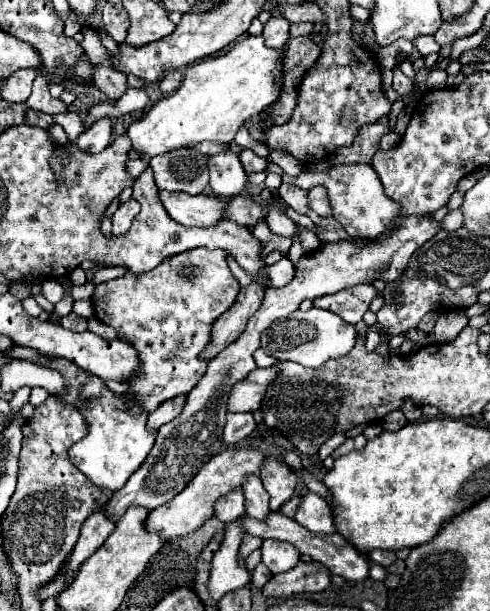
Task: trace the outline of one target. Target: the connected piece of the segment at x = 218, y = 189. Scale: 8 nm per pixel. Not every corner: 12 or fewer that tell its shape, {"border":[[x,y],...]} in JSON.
{"border":[[232,151],[210,157],[216,197],[236,197],[246,171]]}

